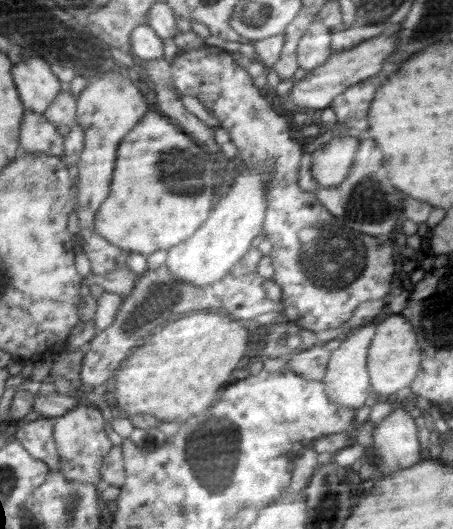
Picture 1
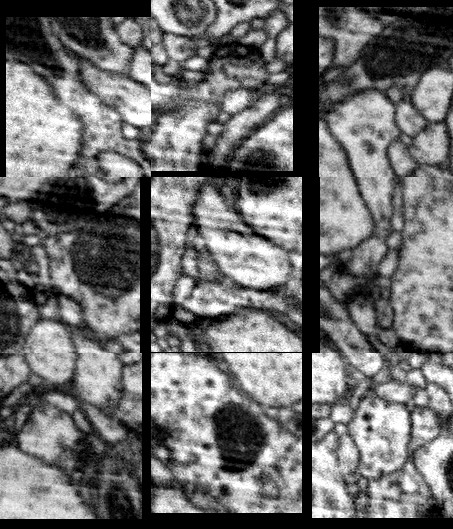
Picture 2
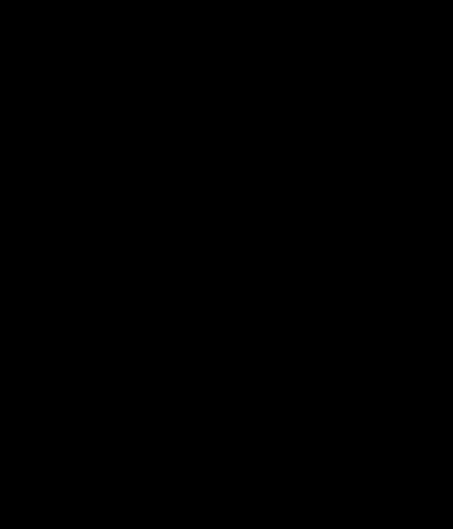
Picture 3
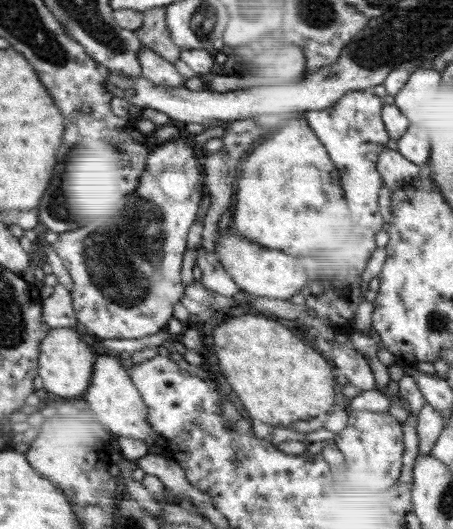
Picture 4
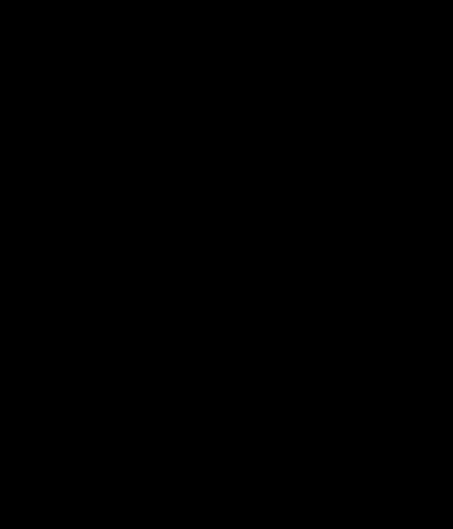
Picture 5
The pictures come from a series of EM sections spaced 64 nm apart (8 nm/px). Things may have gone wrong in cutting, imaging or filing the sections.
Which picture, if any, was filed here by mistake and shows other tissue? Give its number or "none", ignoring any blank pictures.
none

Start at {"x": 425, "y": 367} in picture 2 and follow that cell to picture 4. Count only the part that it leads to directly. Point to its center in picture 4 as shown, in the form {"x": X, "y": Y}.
{"x": 438, "y": 394}

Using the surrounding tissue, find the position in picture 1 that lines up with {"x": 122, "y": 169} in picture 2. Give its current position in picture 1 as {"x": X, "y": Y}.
{"x": 335, "y": 152}

